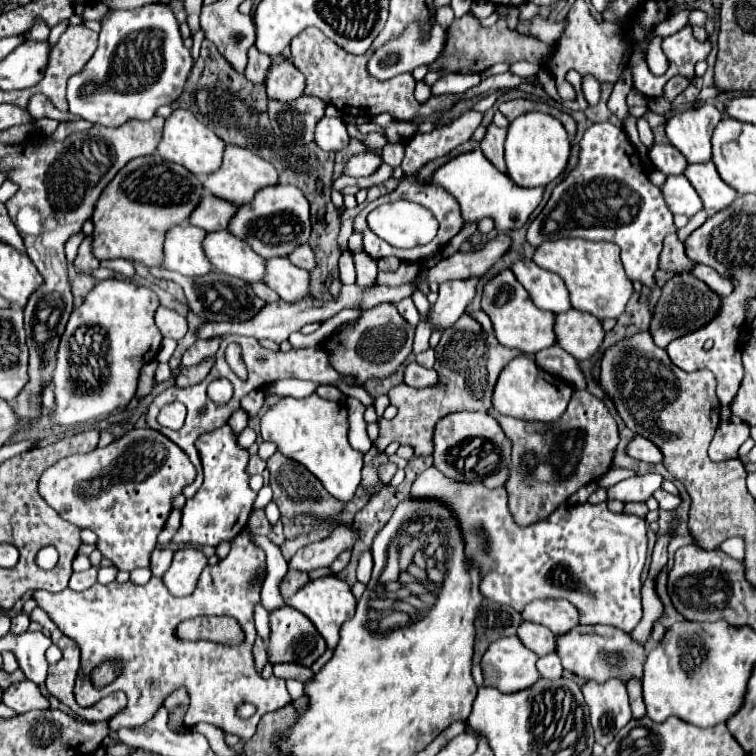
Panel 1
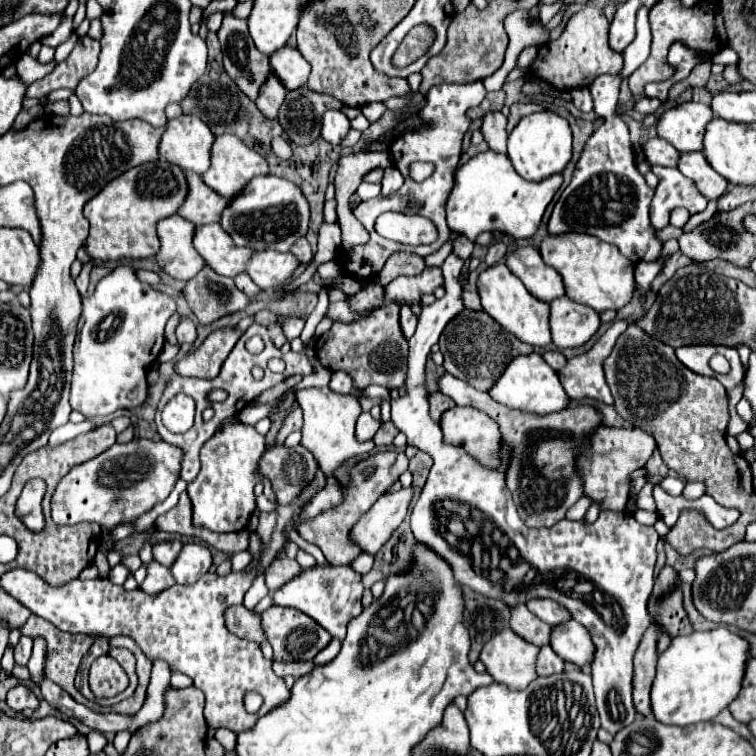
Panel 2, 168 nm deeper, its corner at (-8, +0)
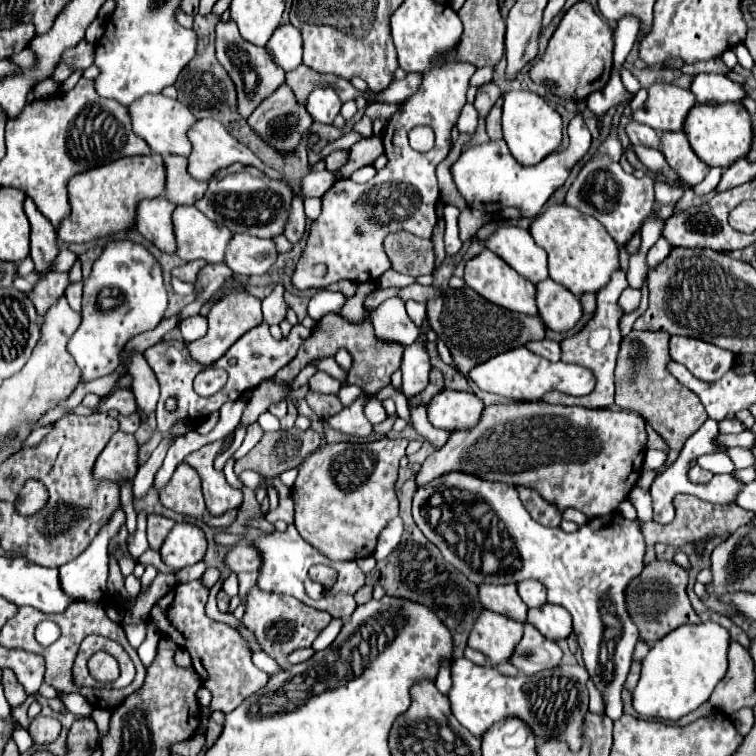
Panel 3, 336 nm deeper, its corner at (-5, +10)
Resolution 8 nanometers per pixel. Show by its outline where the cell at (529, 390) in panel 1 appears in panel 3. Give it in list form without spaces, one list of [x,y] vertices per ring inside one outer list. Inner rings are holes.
[[[526,346],[508,350],[504,354],[498,354],[490,358],[488,362],[482,362],[470,370],[470,378],[478,384],[480,390],[510,398],[510,400],[542,400],[542,396],[550,390],[570,392],[574,396],[588,394],[594,388],[594,376],[590,370],[574,364],[564,362],[550,362],[534,352],[530,352]]]

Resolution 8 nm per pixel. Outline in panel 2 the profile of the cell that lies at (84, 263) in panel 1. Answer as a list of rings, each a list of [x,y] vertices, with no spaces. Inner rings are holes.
[[[89,262],[89,264],[85,264],[85,266],[83,266],[83,270],[81,270],[81,274],[79,274],[79,278],[75,280],[77,290],[79,290],[79,294],[81,294],[81,296],[85,296],[85,292],[87,292],[87,286],[89,286],[89,272],[91,272],[91,268],[93,268],[93,264],[91,264],[91,262]]]

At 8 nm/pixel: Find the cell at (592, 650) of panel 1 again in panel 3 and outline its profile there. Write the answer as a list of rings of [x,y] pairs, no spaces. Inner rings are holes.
[[[544,604],[540,608],[532,608],[528,612],[528,622],[536,626],[542,632],[542,636],[554,642],[566,640],[574,630],[570,612],[566,612],[562,606],[556,604]]]

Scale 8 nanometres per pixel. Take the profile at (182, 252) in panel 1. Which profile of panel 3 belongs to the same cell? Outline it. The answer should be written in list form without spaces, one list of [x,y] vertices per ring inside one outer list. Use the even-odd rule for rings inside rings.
[[[166,198],[142,200],[142,204],[138,204],[138,216],[136,216],[138,232],[146,240],[150,240],[156,248],[160,248],[164,254],[176,254],[178,250],[172,224],[174,208],[176,206],[170,204]]]

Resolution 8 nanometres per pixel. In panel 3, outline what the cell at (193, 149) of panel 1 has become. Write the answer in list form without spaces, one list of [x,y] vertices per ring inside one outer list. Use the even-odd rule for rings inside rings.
[[[148,94],[136,100],[134,104],[130,104],[128,110],[132,116],[134,132],[148,142],[152,152],[158,152],[162,156],[166,154],[190,156],[190,140],[186,136],[186,130],[190,130],[190,124],[194,124],[196,118],[184,104],[180,104],[178,100],[166,98],[162,94]]]

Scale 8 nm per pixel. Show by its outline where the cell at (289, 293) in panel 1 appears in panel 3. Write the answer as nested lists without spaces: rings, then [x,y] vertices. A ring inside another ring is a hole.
[[[234,234],[228,244],[226,264],[234,274],[254,276],[266,274],[276,262],[278,252],[274,248],[274,240],[264,240],[246,234]]]

